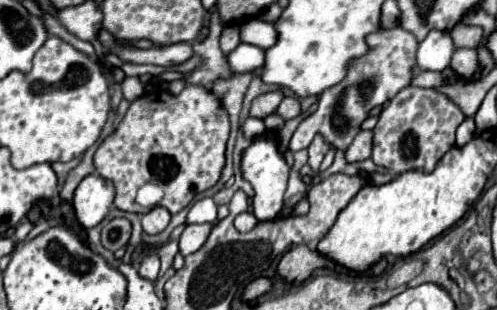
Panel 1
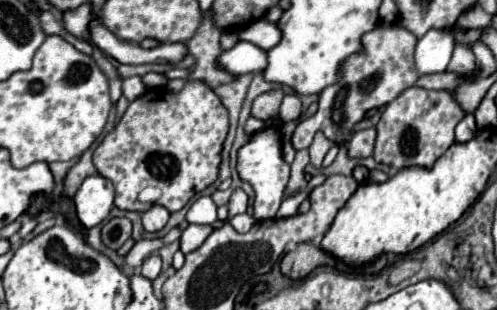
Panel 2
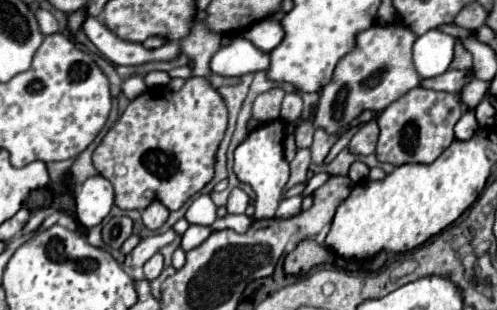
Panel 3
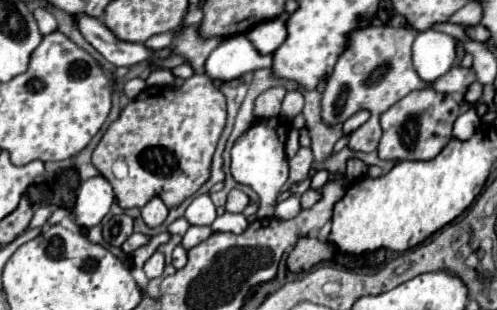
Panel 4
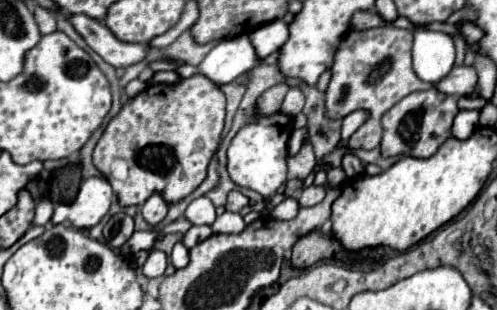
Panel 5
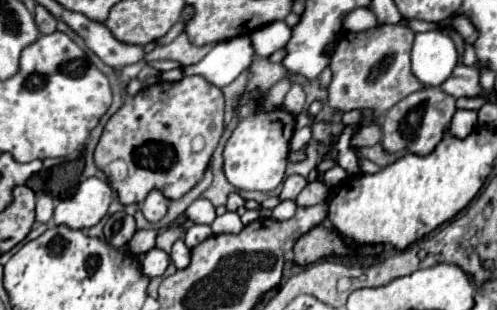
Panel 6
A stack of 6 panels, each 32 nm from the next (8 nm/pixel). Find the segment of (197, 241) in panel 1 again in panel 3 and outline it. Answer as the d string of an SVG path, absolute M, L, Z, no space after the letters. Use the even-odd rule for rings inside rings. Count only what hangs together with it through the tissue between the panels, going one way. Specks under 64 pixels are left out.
M190 226L184 234L182 234L182 250L184 252L190 252L190 250L194 250L194 248L198 248L208 236L212 234L212 228L210 226Z

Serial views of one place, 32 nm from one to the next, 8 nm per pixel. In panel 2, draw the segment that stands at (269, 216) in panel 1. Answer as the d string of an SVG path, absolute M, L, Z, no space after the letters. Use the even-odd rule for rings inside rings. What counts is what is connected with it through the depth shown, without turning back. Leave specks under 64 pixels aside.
M272 126L272 128L264 128L262 132L254 134L250 138L250 142L238 150L240 178L244 182L248 182L256 192L256 198L254 198L254 218L256 220L274 218L282 200L284 200L284 190L286 190L288 176L290 176L290 166L282 158L282 144L280 142L282 142L280 130L278 130L278 126Z

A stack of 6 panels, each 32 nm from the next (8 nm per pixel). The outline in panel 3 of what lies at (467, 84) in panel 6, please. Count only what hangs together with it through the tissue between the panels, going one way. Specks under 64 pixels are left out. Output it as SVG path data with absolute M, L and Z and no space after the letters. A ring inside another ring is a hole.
M448 70L440 76L432 76L432 78L422 78L420 86L430 88L430 90L444 90L444 92L452 92L458 94L460 88L472 80L472 72L458 72L458 70Z

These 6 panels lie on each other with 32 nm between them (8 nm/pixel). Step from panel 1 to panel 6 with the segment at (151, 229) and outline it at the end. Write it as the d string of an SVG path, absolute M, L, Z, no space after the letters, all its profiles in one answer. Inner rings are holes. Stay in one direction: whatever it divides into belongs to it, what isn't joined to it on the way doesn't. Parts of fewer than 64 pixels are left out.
M152 190L148 198L142 202L142 214L148 222L160 222L168 210L168 200L162 196L160 190Z

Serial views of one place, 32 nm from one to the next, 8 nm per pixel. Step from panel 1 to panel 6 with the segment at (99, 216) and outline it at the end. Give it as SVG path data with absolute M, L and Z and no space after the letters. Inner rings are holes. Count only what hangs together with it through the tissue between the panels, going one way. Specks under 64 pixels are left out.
M84 178L72 198L58 202L54 208L54 224L66 224L74 230L96 226L108 212L112 188L106 180Z

